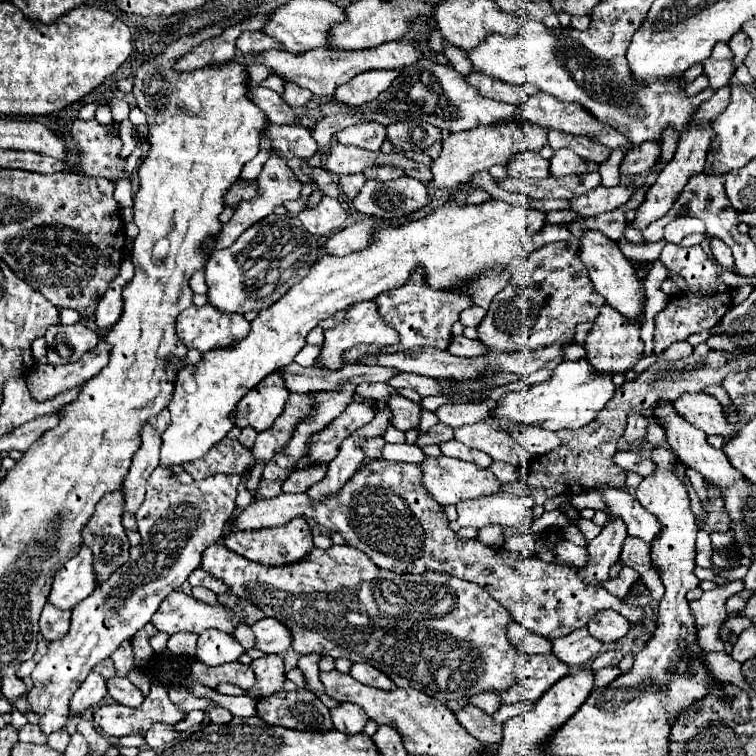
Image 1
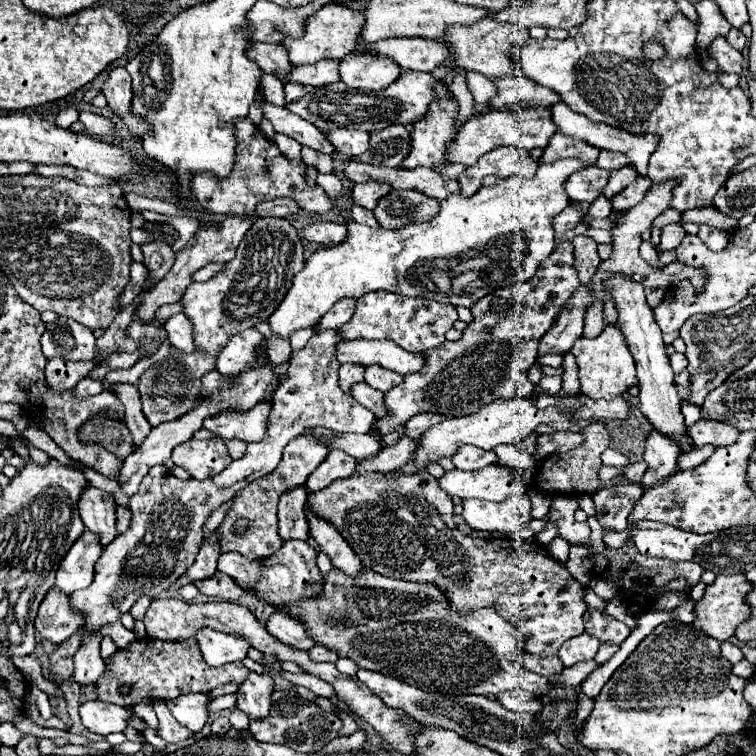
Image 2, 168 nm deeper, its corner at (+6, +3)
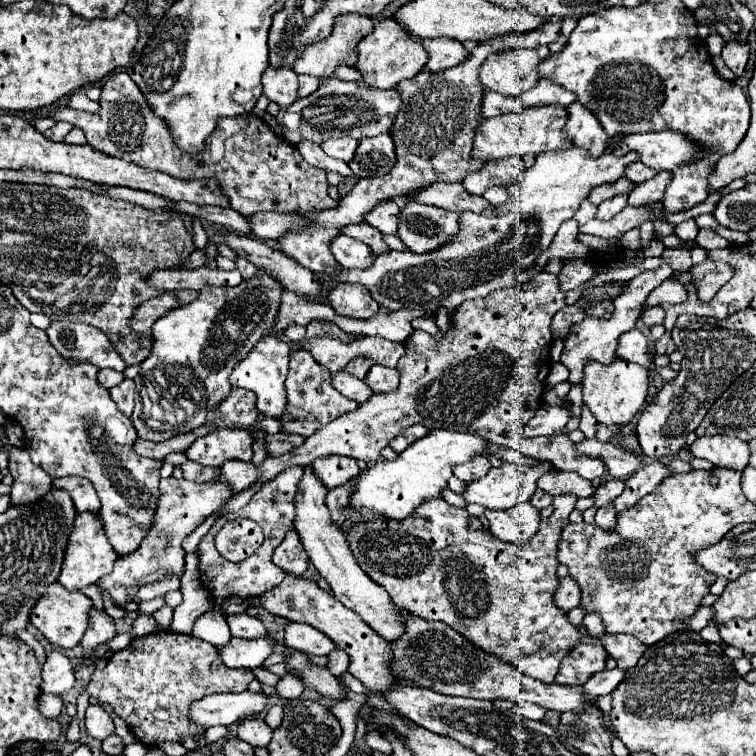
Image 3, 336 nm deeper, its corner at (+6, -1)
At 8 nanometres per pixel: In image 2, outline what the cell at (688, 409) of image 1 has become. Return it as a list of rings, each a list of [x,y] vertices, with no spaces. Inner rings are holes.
[[[700,420],[694,426],[688,428],[688,436],[692,438],[692,444],[696,448],[700,446],[730,446],[738,440],[740,432],[734,430],[734,426],[730,424],[718,424],[714,420]]]

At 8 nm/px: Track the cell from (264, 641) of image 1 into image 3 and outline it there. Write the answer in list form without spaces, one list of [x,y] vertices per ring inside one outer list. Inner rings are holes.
[[[296,622],[286,624],[284,644],[308,656],[326,656],[336,648],[334,642],[328,640],[326,634],[318,632],[316,628],[310,628],[308,624],[296,624]]]

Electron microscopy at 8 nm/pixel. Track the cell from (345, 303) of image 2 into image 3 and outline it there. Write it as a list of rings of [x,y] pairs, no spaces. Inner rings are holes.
[[[338,284],[328,294],[328,302],[336,314],[346,318],[370,318],[380,310],[362,284]]]

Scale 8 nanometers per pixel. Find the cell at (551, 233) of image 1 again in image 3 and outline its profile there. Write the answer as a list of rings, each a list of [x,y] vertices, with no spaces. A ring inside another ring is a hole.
[[[584,200],[584,202],[580,204],[580,208],[578,208],[578,212],[574,214],[574,220],[576,220],[578,224],[586,224],[588,220],[594,218],[594,214],[596,214],[596,206]]]

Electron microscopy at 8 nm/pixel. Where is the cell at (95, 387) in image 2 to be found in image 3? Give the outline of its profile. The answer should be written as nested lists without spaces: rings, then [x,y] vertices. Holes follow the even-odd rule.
[[[100,370],[98,372],[98,382],[104,384],[104,388],[112,388],[112,386],[120,384],[122,380],[124,380],[122,372],[116,372],[116,370]]]

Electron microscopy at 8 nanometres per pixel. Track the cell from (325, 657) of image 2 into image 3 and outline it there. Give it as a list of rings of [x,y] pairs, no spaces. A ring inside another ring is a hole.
[[[334,650],[334,652],[330,652],[330,656],[326,656],[328,658],[328,670],[334,674],[334,676],[340,676],[342,672],[346,672],[348,670],[348,654],[346,652],[342,652],[342,650]]]

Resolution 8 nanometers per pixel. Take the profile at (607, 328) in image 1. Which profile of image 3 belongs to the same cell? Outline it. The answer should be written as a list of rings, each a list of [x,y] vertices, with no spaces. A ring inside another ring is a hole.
[[[614,358],[614,364],[598,364],[590,360],[582,378],[582,400],[592,410],[594,418],[602,424],[628,424],[632,416],[642,408],[648,394],[648,370],[640,364]]]

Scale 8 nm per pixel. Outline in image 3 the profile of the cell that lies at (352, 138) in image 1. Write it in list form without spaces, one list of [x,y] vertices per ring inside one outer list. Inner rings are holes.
[[[342,136],[342,138],[330,138],[326,142],[320,144],[322,150],[332,156],[332,158],[338,158],[338,160],[344,160],[344,162],[350,162],[354,158],[354,152],[356,152],[356,146],[358,146],[358,140],[350,138],[350,136]]]

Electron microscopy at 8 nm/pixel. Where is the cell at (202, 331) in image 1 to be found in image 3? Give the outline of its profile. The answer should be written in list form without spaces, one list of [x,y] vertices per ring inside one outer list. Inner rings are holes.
[[[262,336],[258,344],[234,366],[234,372],[230,372],[230,384],[238,388],[252,390],[258,396],[258,410],[278,418],[286,406],[286,390],[284,380],[288,372],[288,358],[290,358],[290,346],[282,342],[276,336]]]

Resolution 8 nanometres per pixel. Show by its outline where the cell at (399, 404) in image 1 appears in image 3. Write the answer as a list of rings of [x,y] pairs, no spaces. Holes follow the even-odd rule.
[[[342,370],[332,374],[332,384],[338,392],[342,392],[350,400],[356,400],[358,404],[364,404],[372,396],[370,388],[362,380],[358,380],[356,376],[352,376],[348,372],[342,372]]]

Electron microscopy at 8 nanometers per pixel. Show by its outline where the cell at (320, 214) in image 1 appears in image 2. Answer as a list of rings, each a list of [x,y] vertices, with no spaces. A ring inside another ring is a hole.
[[[312,222],[304,228],[304,236],[310,242],[336,246],[348,238],[348,228],[344,224],[334,224],[334,222]]]

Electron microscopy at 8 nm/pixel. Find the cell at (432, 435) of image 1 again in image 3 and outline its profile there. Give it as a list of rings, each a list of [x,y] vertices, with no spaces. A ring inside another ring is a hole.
[[[348,480],[348,484],[342,484],[342,486],[328,492],[326,504],[330,508],[330,514],[332,514],[334,522],[338,522],[338,518],[340,518],[338,508],[342,508],[342,506],[346,506],[350,502],[350,492],[354,492],[354,480]]]

